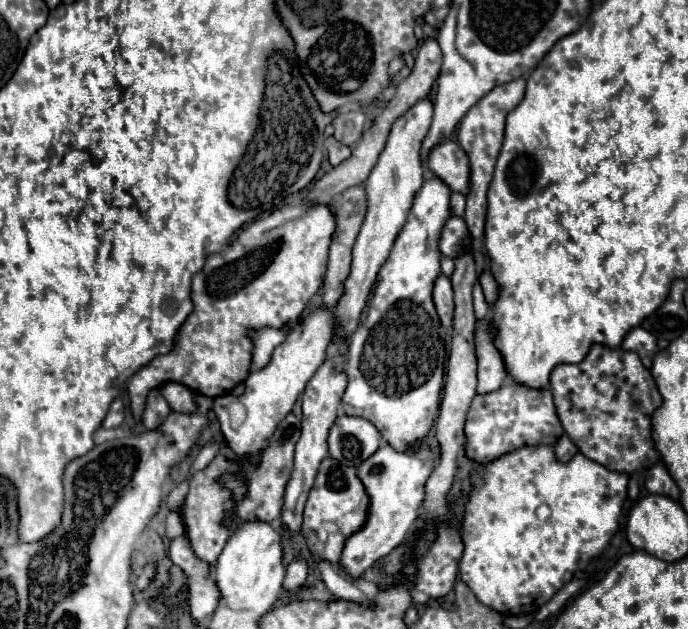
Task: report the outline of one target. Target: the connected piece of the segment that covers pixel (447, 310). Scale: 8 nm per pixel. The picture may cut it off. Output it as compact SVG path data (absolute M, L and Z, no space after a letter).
M439 276L435 282L435 290L433 290L433 300L441 318L441 324L445 328L453 326L453 288L451 288L451 280L447 276Z

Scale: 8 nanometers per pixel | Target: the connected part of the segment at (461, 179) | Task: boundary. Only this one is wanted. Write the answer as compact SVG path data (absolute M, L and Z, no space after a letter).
M445 140L437 144L437 148L433 148L433 152L429 154L427 164L431 172L437 178L441 178L453 192L461 194L469 192L469 176L471 176L469 158L457 142Z

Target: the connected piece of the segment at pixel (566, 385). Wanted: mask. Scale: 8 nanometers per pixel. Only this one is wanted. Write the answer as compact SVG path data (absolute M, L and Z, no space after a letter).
M593 344L579 364L555 366L549 384L557 416L561 424L565 420L565 434L583 456L625 474L647 470L659 462L659 452L651 436L651 416L661 406L661 394L651 372L635 352Z

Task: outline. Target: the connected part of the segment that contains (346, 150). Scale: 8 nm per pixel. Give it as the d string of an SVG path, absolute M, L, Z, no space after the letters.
M333 136L325 138L325 148L329 152L329 162L333 166L339 166L341 162L345 162L349 156L351 156L351 148L345 146L345 144L339 144Z

